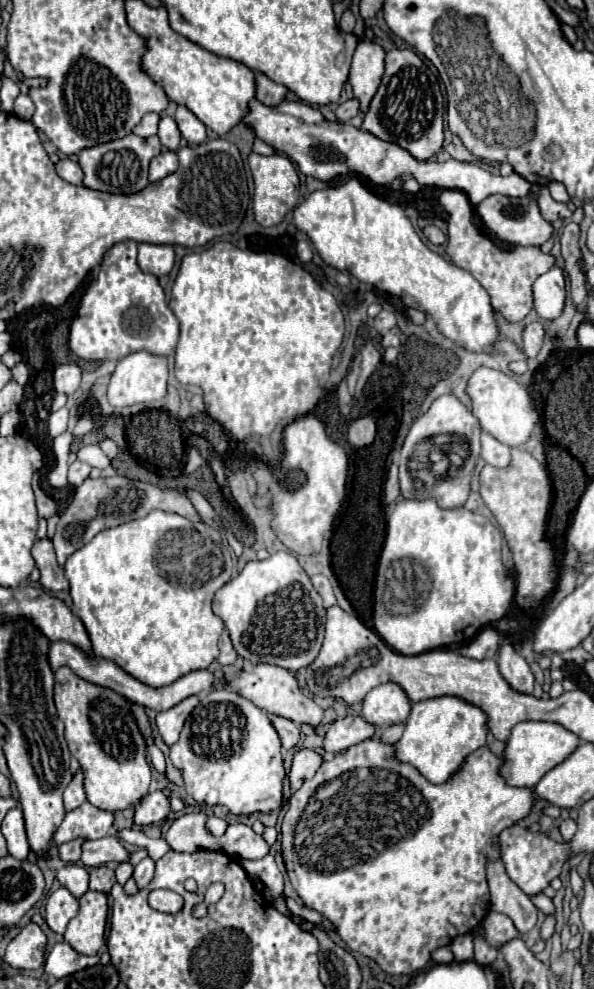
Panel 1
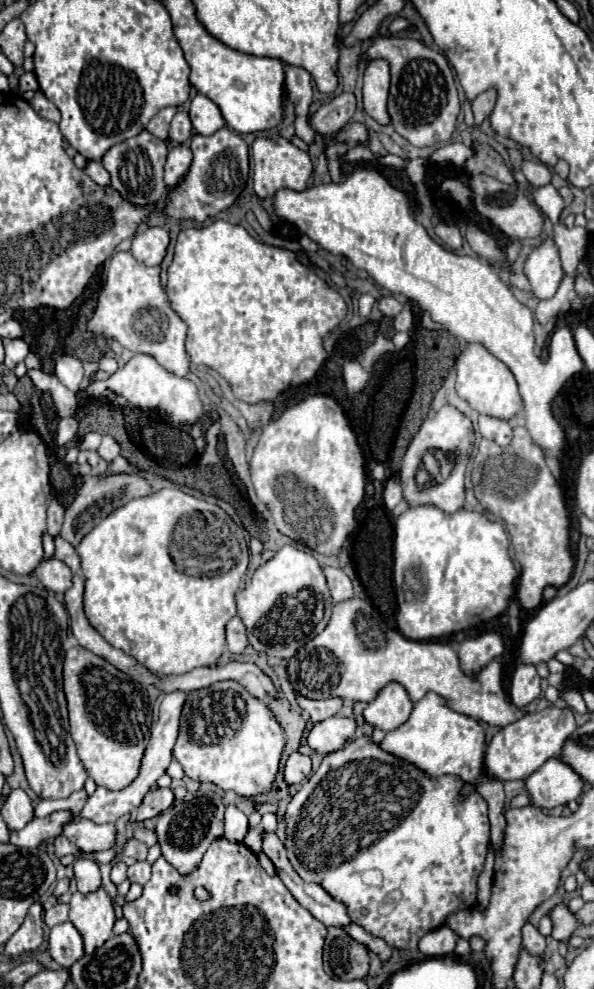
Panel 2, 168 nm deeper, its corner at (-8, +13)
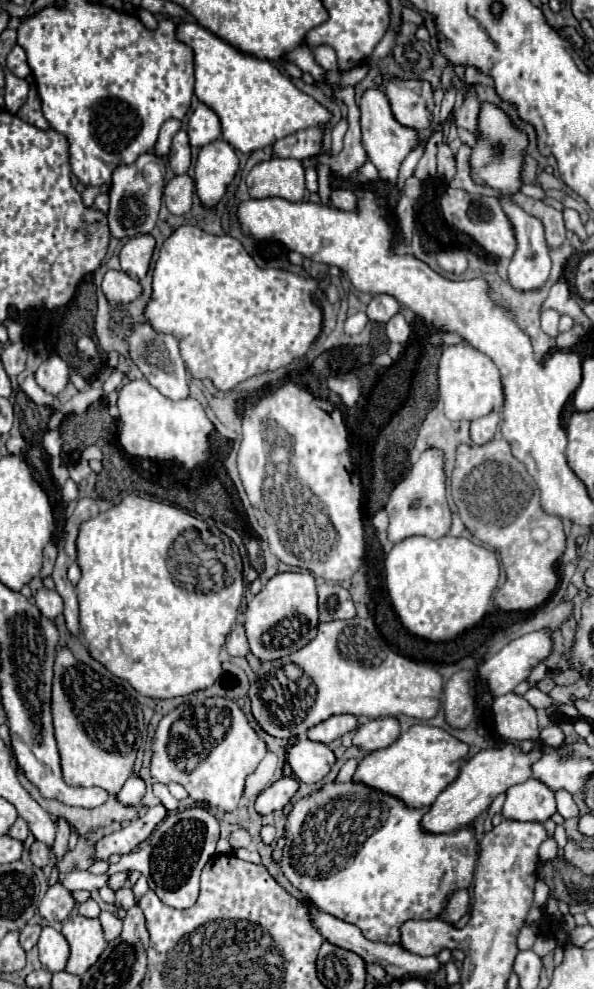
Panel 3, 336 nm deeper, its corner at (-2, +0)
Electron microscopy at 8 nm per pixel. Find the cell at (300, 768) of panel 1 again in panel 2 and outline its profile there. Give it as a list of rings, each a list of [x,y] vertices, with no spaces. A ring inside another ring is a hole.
[[[292,753],[284,765],[284,783],[286,785],[296,785],[308,779],[312,771],[310,765],[310,755],[304,753]]]

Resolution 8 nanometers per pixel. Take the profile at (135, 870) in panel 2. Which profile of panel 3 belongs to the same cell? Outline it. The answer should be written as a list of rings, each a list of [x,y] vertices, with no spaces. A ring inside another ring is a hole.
[[[120,888],[116,892],[116,906],[122,906],[122,908],[130,908],[134,906],[136,900],[134,900],[134,892],[132,888]]]

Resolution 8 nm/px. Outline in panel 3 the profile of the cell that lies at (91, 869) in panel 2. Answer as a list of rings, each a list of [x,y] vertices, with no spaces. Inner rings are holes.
[[[88,898],[86,902],[82,902],[82,904],[78,906],[78,914],[82,914],[82,916],[88,916],[88,918],[98,918],[98,914],[100,914],[100,908],[98,908],[98,904],[96,904],[92,898]]]

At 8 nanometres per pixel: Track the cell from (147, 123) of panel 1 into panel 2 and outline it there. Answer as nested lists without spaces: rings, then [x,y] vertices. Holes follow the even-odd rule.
[[[168,107],[168,109],[162,109],[160,113],[156,113],[156,117],[152,117],[152,121],[148,123],[148,131],[154,135],[154,137],[158,137],[158,139],[168,139],[168,129],[170,129],[170,121],[172,121],[172,117],[176,115],[176,107]]]

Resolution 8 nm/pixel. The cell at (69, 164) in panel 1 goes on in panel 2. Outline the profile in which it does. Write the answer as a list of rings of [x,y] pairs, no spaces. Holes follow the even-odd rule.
[[[88,161],[88,167],[84,169],[84,173],[88,173],[88,177],[92,177],[92,181],[98,183],[98,185],[102,185],[102,187],[110,185],[110,175],[104,169],[104,165],[98,163],[98,161]]]

